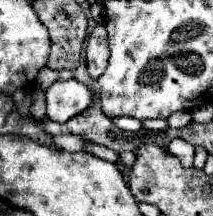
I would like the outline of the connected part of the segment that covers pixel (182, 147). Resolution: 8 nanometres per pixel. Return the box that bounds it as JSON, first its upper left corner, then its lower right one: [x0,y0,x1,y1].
[168,139,194,167]

